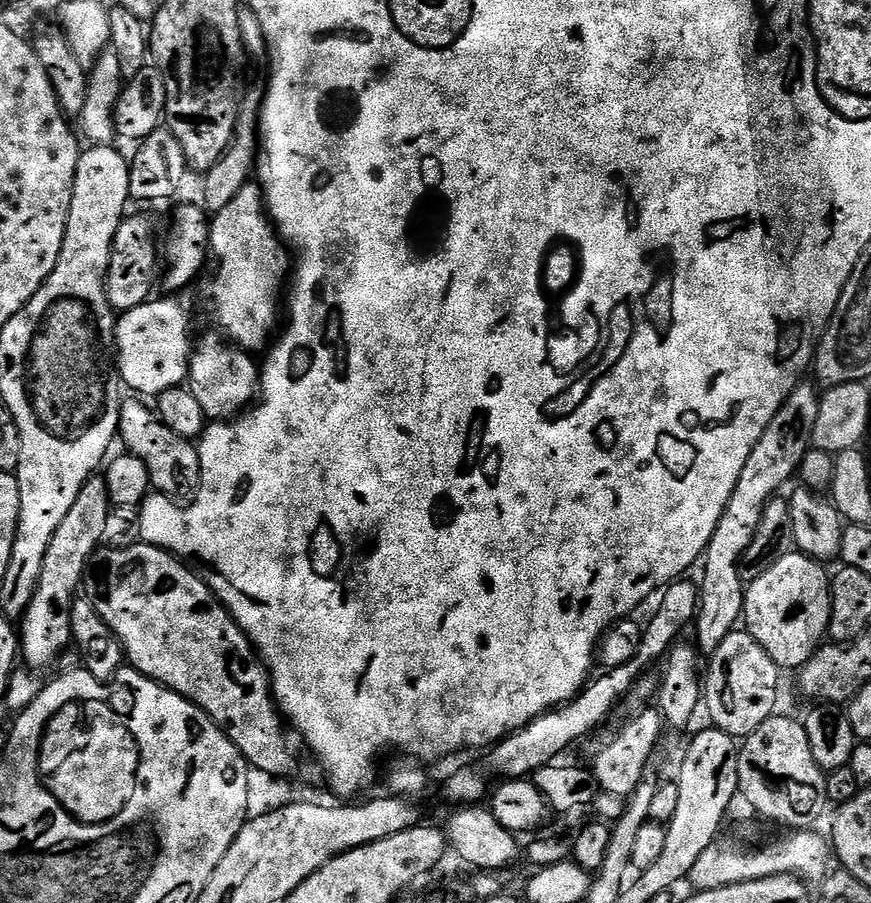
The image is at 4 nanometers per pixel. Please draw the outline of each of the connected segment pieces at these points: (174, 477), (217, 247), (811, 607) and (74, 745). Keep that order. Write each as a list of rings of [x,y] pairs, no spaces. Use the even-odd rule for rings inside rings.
[[[125,399],[120,405],[120,431],[118,433],[119,443],[124,443],[129,453],[137,456],[146,466],[148,477],[152,483],[152,488],[159,495],[168,496],[174,502],[188,502],[195,497],[196,491],[200,488],[200,450],[193,441],[182,438],[174,434],[159,419],[159,417],[139,399]]]
[[[246,183],[222,211],[211,217],[208,246],[214,264],[216,260],[212,296],[220,303],[219,331],[245,350],[267,349],[277,331],[276,319],[282,316],[285,245],[268,215],[259,183]]]
[[[793,550],[778,558],[778,562],[774,562],[774,566],[766,570],[766,574],[762,574],[747,585],[744,593],[743,627],[782,670],[803,668],[804,663],[816,653],[816,649],[821,647],[822,641],[828,635],[832,589],[829,573],[824,573],[824,568],[825,565],[821,561],[812,560],[803,552]]]
[[[77,703],[67,704],[51,719],[44,740],[40,745],[40,778],[60,804],[76,820],[84,824],[104,824],[116,817],[125,808],[126,802],[134,794],[138,766],[140,765],[140,748],[136,739],[125,725],[100,720],[86,727],[76,724],[81,708]]]

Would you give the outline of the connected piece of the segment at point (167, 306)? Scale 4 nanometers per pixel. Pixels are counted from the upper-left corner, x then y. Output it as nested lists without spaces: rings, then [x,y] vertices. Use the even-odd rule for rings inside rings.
[[[153,298],[147,304],[134,306],[116,321],[116,371],[125,389],[133,388],[141,397],[155,398],[166,390],[179,388],[188,378],[188,360],[192,357],[194,335],[188,312],[176,300]]]

